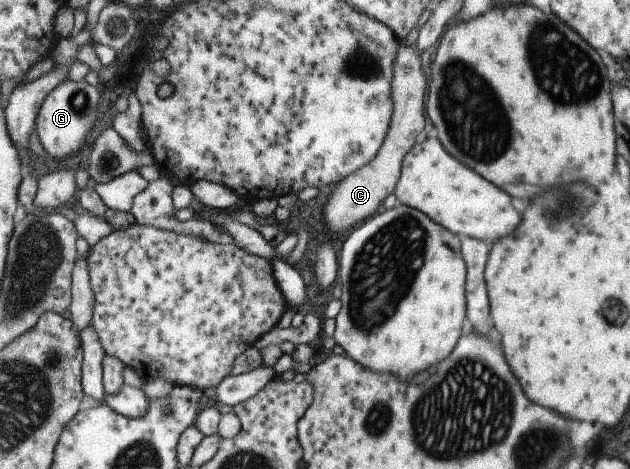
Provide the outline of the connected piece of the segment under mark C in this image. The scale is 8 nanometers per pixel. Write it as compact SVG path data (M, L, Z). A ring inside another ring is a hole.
M400 41L395 50L391 70L391 117L385 130L380 148L374 158L361 166L356 172L343 178L339 185L330 192L326 204L322 206L322 222L328 232L342 232L346 228L354 228L364 219L371 217L382 207L382 201L388 194L392 194L399 177L400 167L404 155L415 143L416 134L424 128L424 90L426 82L420 67L419 50L415 45L406 45Z

